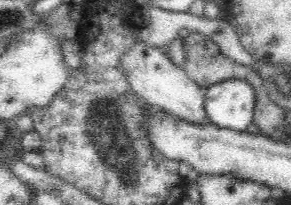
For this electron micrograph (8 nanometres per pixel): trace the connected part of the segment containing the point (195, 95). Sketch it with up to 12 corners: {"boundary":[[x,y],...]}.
{"boundary":[[135,44],[121,58],[148,106],[194,126],[213,124],[204,88],[162,48]]}

